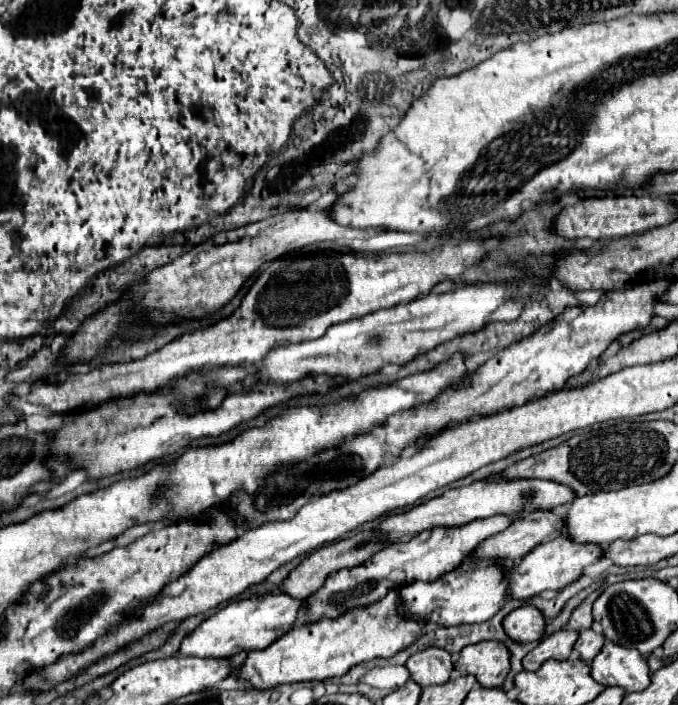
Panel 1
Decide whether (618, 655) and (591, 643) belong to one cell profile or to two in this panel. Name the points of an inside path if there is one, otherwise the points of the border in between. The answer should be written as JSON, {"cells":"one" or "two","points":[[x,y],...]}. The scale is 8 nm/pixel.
{"cells":"two","points":[[589,665],[592,663],[592,660],[594,660],[594,658],[600,653],[600,650],[602,650],[604,644],[607,641]]}

